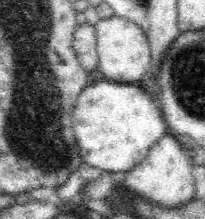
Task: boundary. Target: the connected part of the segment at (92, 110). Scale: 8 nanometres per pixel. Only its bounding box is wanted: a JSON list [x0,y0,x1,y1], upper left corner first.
[73,81,168,173]

